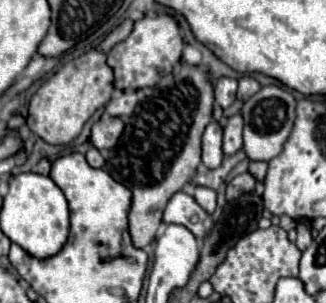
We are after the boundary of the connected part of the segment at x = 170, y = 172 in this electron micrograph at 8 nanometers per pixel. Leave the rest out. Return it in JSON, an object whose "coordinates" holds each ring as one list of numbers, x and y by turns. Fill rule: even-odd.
{"coordinates":[[182,62,172,76,152,88,152,96,136,106,124,134,110,150,106,170,132,192,128,226,136,248,144,248,154,240,168,200,196,174,202,154,202,132,212,120,212,104,214,84,208,80,208,74]]}

